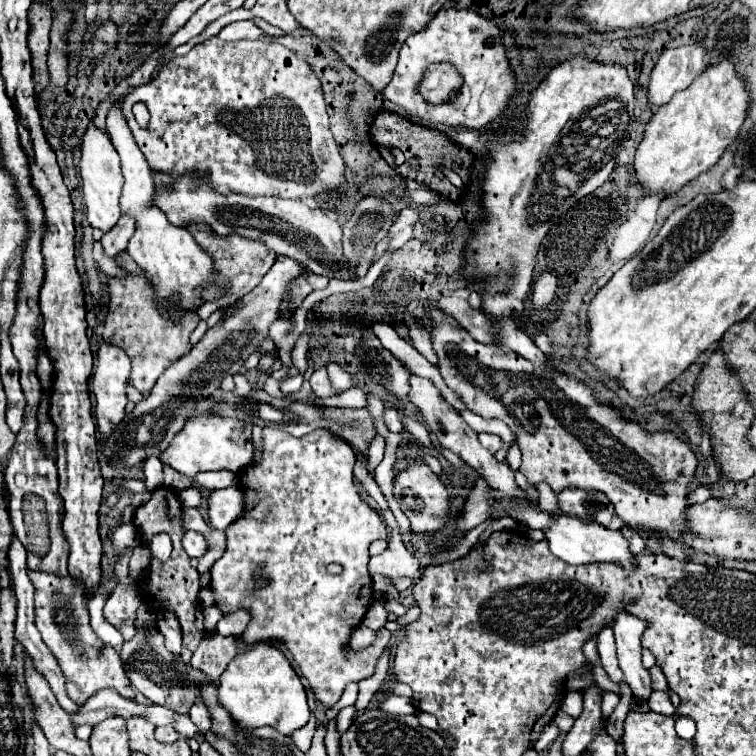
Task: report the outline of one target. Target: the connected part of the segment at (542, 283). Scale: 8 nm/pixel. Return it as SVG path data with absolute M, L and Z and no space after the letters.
M542 272L538 280L532 284L532 304L534 310L546 310L546 306L556 298L558 292L558 278L552 276L550 272Z

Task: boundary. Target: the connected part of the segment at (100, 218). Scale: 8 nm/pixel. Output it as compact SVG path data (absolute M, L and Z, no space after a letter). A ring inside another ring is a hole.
M94 122L88 124L82 136L82 156L80 156L80 176L82 176L82 190L84 190L84 204L86 204L86 218L92 226L108 232L120 218L120 190L124 178L120 174L120 156L114 150L108 134L100 130Z

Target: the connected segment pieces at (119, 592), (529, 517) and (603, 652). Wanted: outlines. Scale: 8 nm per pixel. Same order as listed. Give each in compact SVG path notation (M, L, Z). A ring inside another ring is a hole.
M126 548L126 552L116 560L114 574L116 574L116 588L110 592L106 606L104 606L104 618L116 626L116 630L124 636L124 640L130 640L136 632L134 620L136 620L136 608L140 604L140 592L138 582L130 576L128 562L132 556L132 548Z
M516 508L510 510L510 516L526 522L530 528L544 530L544 536L552 548L552 554L568 564L592 564L592 562L612 562L620 564L624 570L636 570L636 554L630 550L630 542L622 536L620 530L610 530L598 522L584 522L580 518L562 514L552 518L550 514L536 508Z
M606 626L600 630L598 634L598 652L602 658L602 666L608 672L608 676L612 678L612 682L620 682L624 676L618 668L618 660L616 660L616 646L614 646L614 632Z

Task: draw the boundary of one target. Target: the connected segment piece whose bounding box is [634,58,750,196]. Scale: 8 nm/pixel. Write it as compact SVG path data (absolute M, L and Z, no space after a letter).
M728 58L716 66L708 66L686 90L674 94L666 106L660 106L646 126L644 138L634 158L636 176L644 184L646 192L648 194L664 192L666 196L672 196L682 186L686 186L690 180L694 180L698 174L710 170L738 136L742 124L746 122L748 108L750 108L750 94L746 90L744 78L736 72L734 62Z

